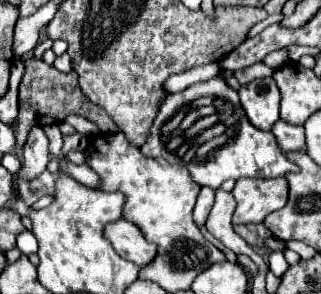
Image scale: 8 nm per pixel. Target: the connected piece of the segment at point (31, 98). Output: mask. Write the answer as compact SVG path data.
M28 57L24 65L26 65L26 73L20 83L20 123L16 127L16 141L20 147L24 145L32 127L62 123L70 113L86 117L88 121L96 123L104 133L112 133L116 129L114 121L104 113L104 109L88 101L88 97L82 93L76 71L60 73L54 65L46 65L42 59L36 59L36 57Z

